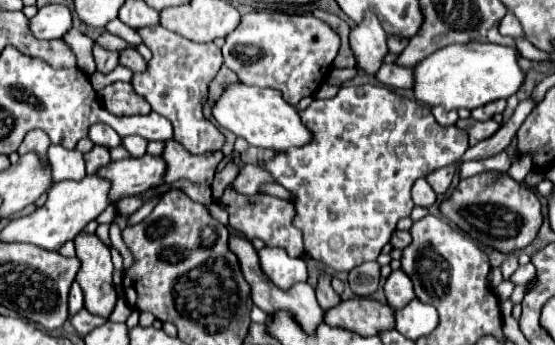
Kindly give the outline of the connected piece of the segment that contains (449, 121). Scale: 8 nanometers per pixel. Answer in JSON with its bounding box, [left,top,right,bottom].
[432,105,459,126]

